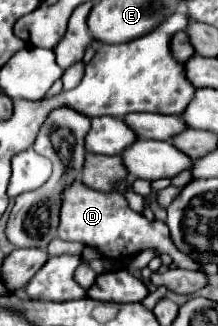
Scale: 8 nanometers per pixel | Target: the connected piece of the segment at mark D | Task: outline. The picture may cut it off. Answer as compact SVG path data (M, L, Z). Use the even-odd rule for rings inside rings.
M76 180L64 196L62 204L62 214L60 214L60 228L58 236L62 240L72 240L72 242L82 242L86 246L96 246L100 248L102 256L112 258L112 260L124 260L128 256L134 256L146 248L154 248L158 254L170 254L174 264L178 268L186 270L200 270L198 262L190 258L190 254L182 254L168 232L168 226L164 222L150 222L146 220L144 214L138 214L130 210L126 198L120 192L98 192L92 188L86 188L80 180Z

